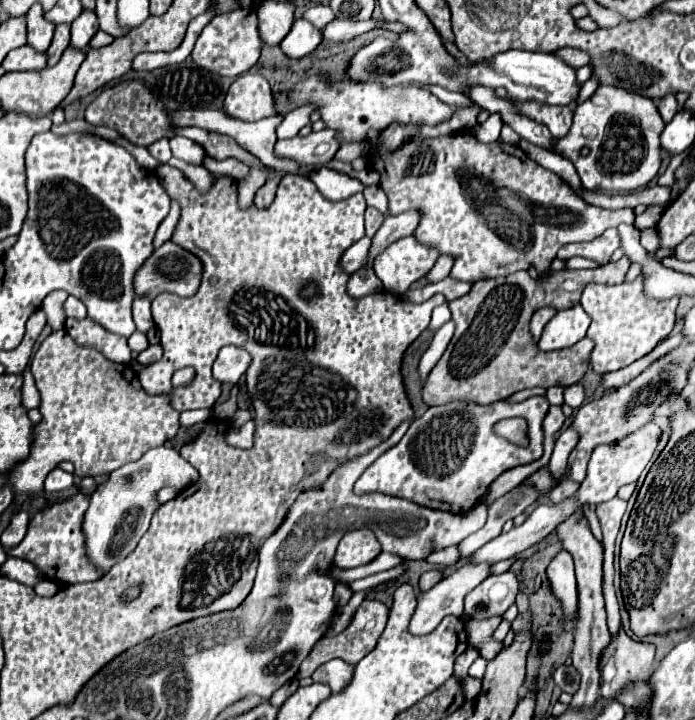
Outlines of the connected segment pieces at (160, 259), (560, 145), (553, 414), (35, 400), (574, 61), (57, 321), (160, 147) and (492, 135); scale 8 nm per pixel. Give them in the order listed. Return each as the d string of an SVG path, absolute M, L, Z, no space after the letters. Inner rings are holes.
M165 242L157 250L153 250L151 258L147 258L147 262L135 272L135 296L145 296L149 300L153 300L161 292L171 292L177 296L193 296L199 288L201 276L203 276L203 264L199 262L199 258L195 258L195 254L175 246L173 242Z
M599 86L595 94L575 108L573 126L563 140L553 140L553 148L567 156L591 192L629 192L649 184L661 166L659 134L665 124L651 98L631 94L613 86ZM617 120L627 120L619 124Z
M550 405L549 412L543 420L543 432L545 432L545 448L553 448L555 442L555 432L559 432L565 424L565 414L563 414L562 407L557 405Z
M25 370L25 372L23 372L23 378L25 378L23 390L21 390L23 406L25 406L25 408L37 408L37 406L39 406L39 392L37 392L37 388L35 388L35 384L33 384L31 372Z
M563 48L563 50L557 50L553 54L557 58L561 58L561 60L565 60L567 64L571 64L571 68L575 68L575 70L589 62L589 56L585 52L581 52L581 50L577 50L577 48Z
M53 290L49 294L49 298L45 298L43 304L41 304L41 308L45 310L47 320L49 320L53 330L63 328L63 324L65 324L65 314L63 314L63 302L65 302L65 298L67 298L65 290Z
M161 138L161 140L153 142L151 146L147 146L147 150L149 150L149 154L151 154L153 158L157 158L159 162L169 162L169 158L171 158L169 142L167 142L165 138Z
M489 114L489 118L483 122L483 134L477 136L479 142L495 142L499 140L499 132L501 132L501 126L503 126L503 120L499 118L499 114Z

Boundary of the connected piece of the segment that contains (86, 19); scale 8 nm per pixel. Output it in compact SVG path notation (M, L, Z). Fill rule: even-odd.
M83 10L81 16L71 24L71 46L77 50L83 50L89 46L89 40L99 30L97 16L91 10Z

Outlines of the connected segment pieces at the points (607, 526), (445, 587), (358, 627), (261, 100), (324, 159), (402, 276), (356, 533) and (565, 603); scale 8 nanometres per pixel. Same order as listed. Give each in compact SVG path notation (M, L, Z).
M613 498L605 504L599 504L595 510L599 524L601 524L601 530L603 530L603 594L605 602L607 602L607 624L609 624L611 634L615 634L619 630L619 602L617 602L617 594L613 588L613 576L615 576L614 545L625 506L627 506L627 502Z
M477 564L477 566L461 566L459 570L455 570L451 576L443 578L439 584L435 584L431 590L425 590L419 594L417 598L417 608L411 616L411 622L409 622L409 632L415 634L415 636L425 636L429 632L433 632L439 622L453 614L453 616L461 616L463 612L463 598L477 586L481 584L485 578L489 576L489 564Z
M369 598L363 600L361 606L359 606L357 612L355 612L351 624L349 624L341 634L337 634L337 636L333 636L333 638L321 638L321 640L317 642L317 646L313 646L311 654L303 660L303 664L301 664L299 672L297 672L297 678L311 676L313 670L315 670L319 664L325 664L325 662L331 660L331 658L343 658L343 660L347 660L347 662L351 662L351 664L357 664L365 654L369 654L369 652L375 648L375 644L377 644L381 632L385 630L387 616L389 616L389 608L387 608L381 600L369 600Z
M241 74L227 90L223 112L229 118L243 122L275 116L275 96L269 82L259 74Z
M325 128L321 132L311 132L305 138L295 136L291 140L277 140L275 154L279 158L293 160L299 166L319 168L325 166L335 156L337 148L339 144L335 140L335 132Z
M407 236L387 246L375 258L373 268L383 282L383 288L397 296L403 294L415 280L423 278L437 258L437 250L429 250L413 236Z
M369 528L349 530L337 550L339 568L355 568L375 559L382 547Z
M561 550L547 566L547 580L553 596L561 602L563 612L569 618L577 618L577 604L579 604L579 592L577 592L577 580L573 572L573 558L569 552Z

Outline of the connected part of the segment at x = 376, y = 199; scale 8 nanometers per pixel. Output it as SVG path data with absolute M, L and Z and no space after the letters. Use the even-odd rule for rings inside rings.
M375 185L375 190L364 190L364 198L367 206L377 208L382 214L388 214L387 196L380 186Z

